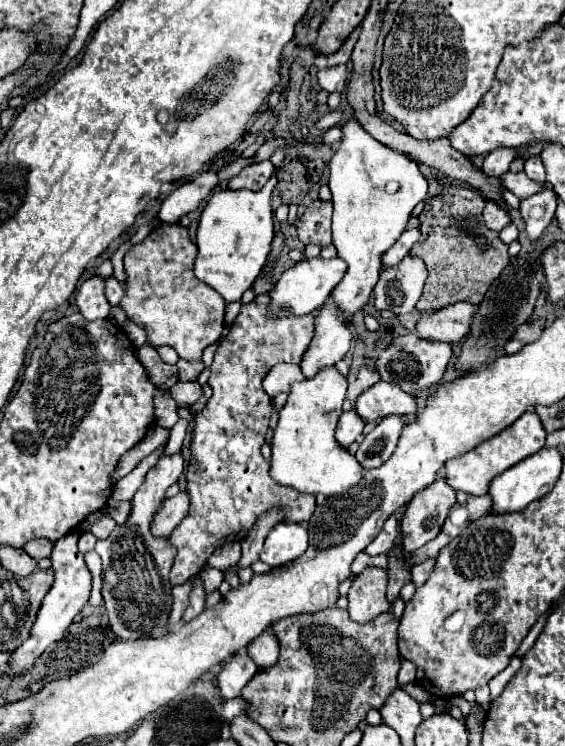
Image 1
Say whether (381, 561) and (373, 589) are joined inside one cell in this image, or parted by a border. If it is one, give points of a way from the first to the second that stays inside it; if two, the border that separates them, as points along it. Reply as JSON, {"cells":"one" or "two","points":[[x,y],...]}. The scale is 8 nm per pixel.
{"cells":"two","points":[[354,577],[357,577],[368,567],[376,566],[386,569]]}

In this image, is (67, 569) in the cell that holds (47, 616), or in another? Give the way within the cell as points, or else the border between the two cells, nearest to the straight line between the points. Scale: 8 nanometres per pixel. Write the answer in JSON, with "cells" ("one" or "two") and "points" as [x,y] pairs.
{"cells":"one","points":[[69,594]]}

